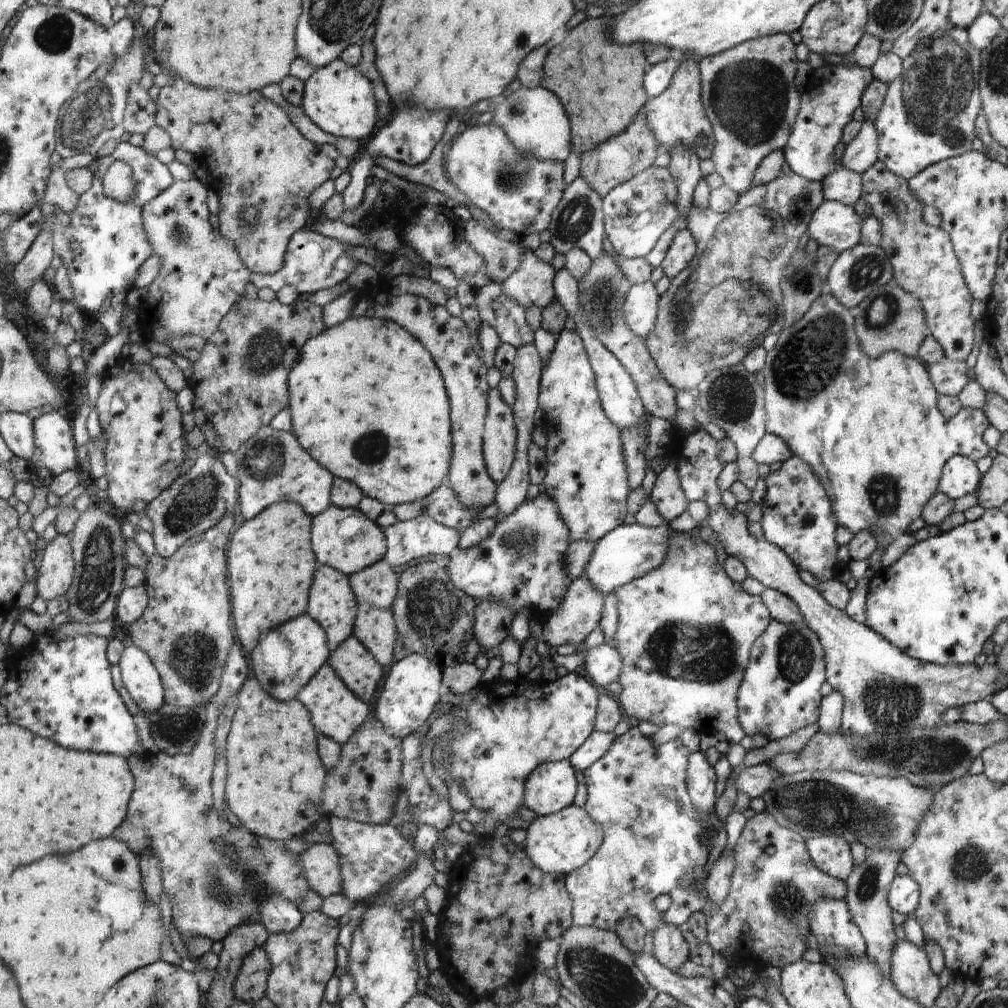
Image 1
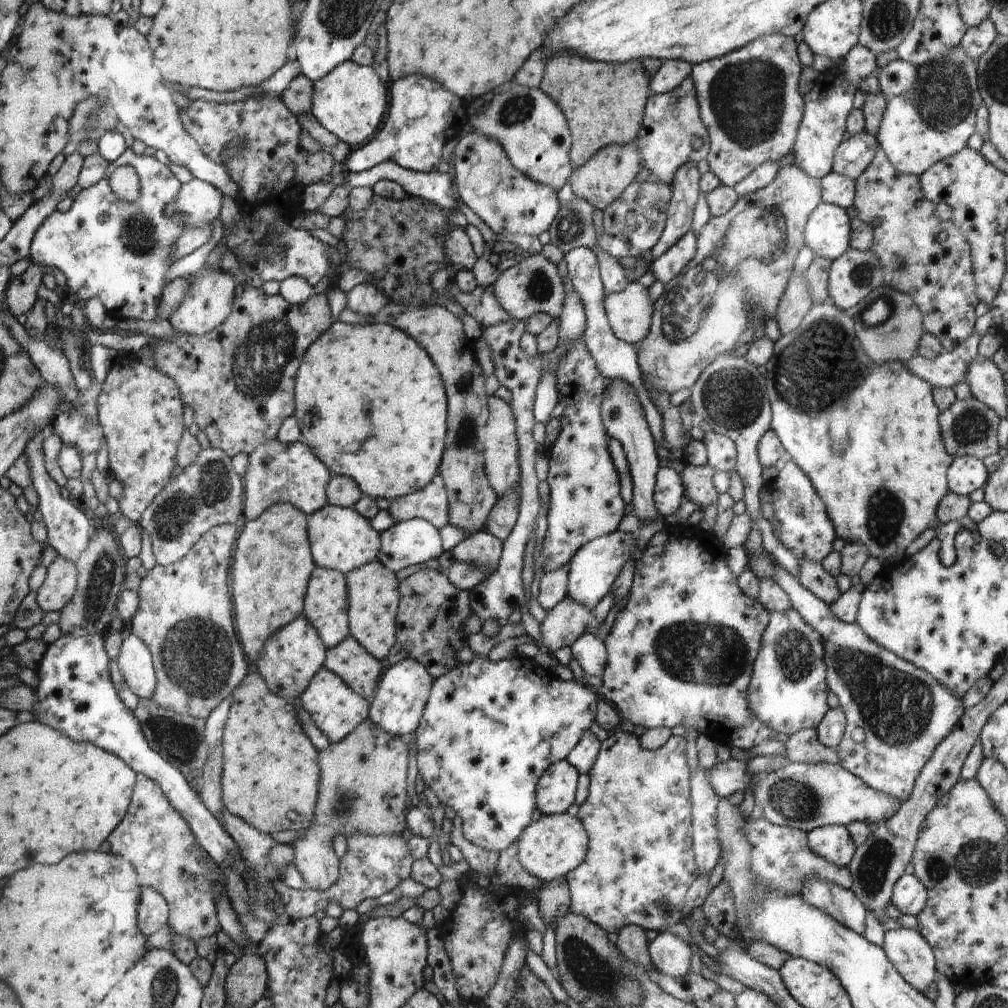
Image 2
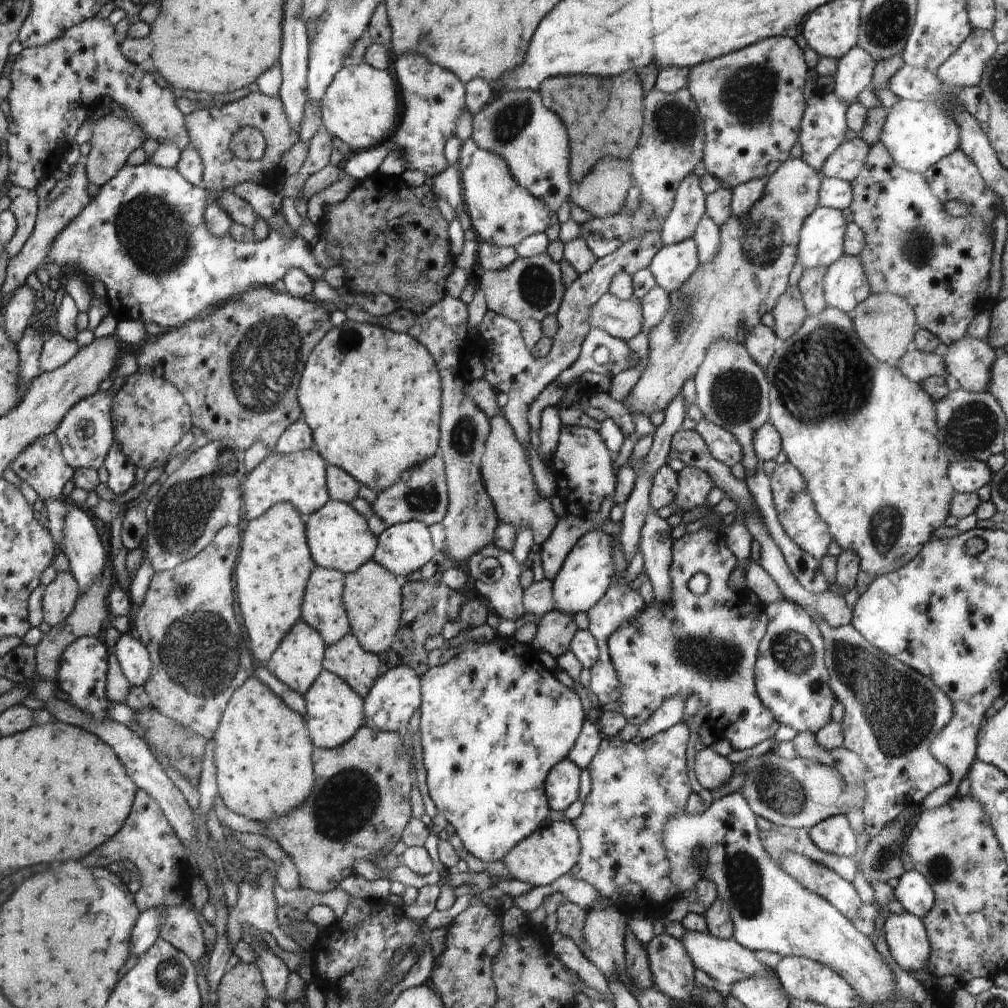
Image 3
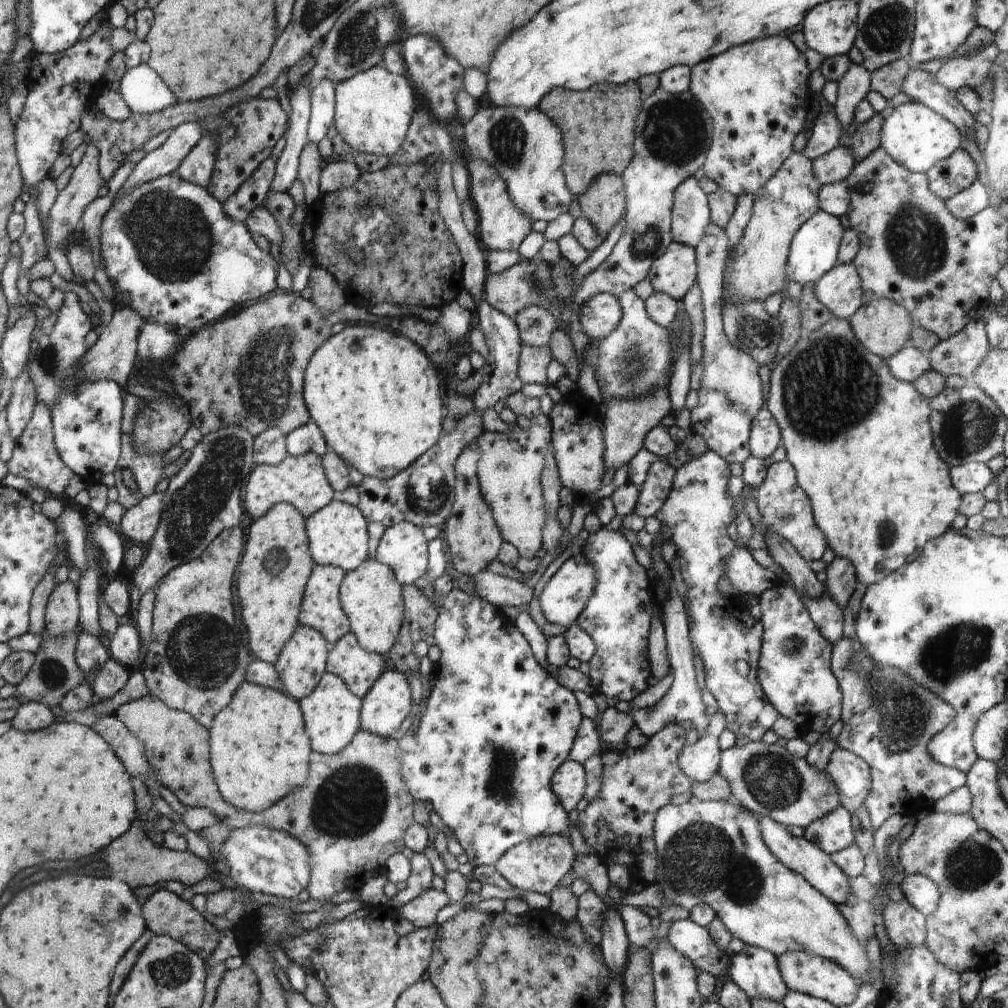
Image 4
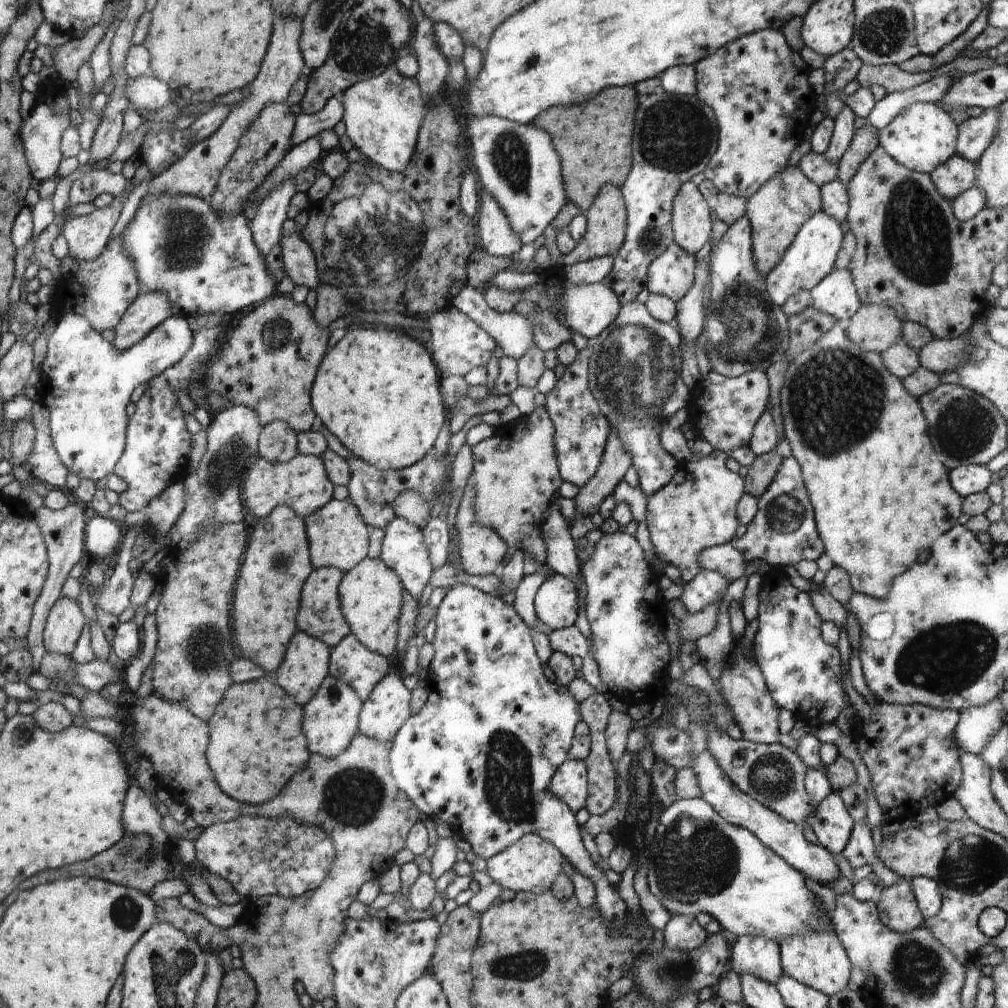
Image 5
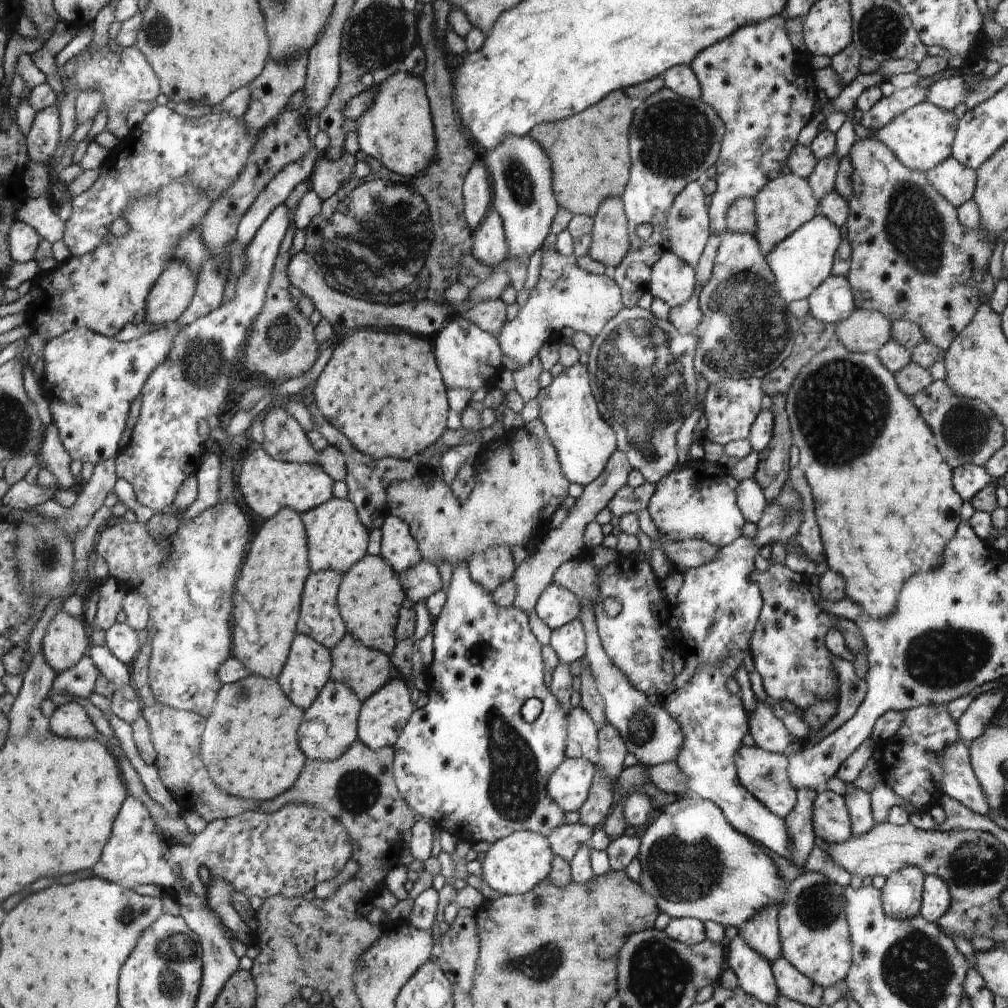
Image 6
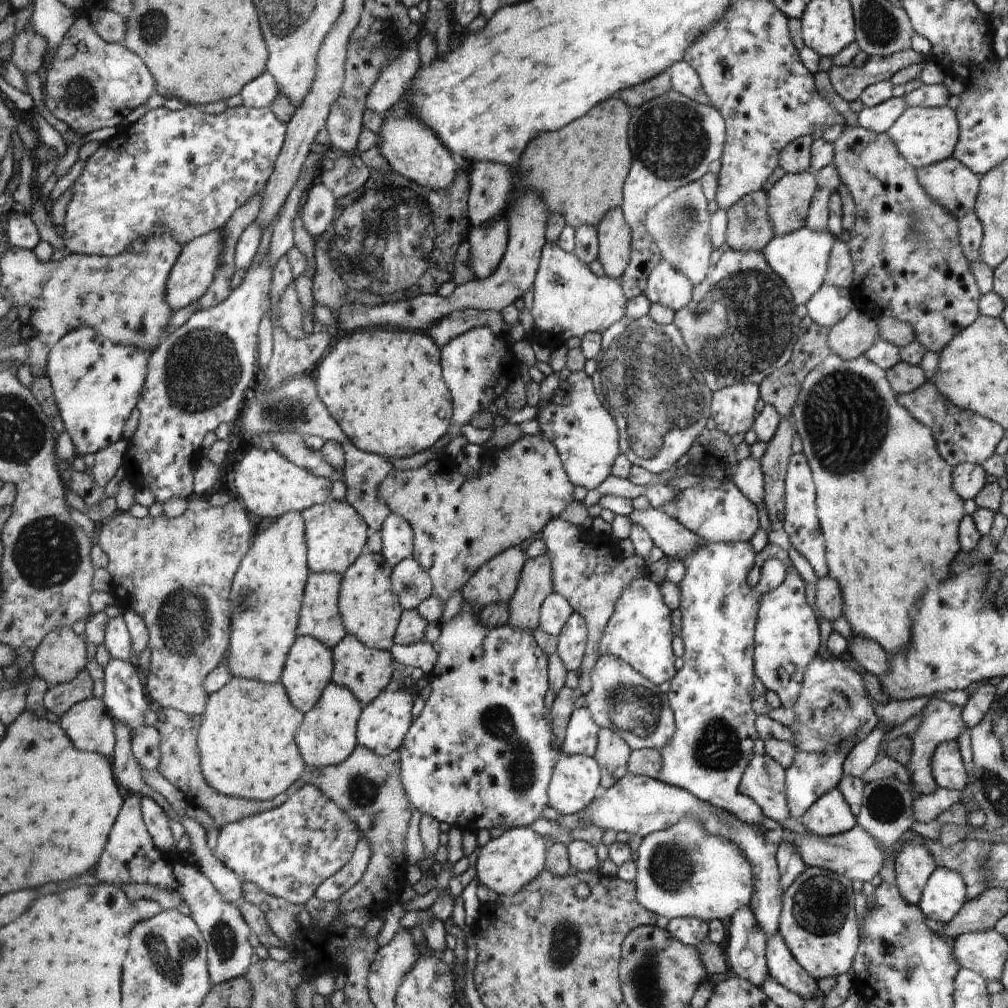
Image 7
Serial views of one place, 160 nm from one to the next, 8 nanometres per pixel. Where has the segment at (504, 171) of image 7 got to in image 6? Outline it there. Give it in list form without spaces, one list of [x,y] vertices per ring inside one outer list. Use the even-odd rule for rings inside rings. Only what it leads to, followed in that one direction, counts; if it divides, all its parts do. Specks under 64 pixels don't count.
[[[476,164],[467,175],[463,184],[463,198],[467,224],[472,230],[477,229],[486,219],[490,202],[492,202],[488,174],[484,166]]]

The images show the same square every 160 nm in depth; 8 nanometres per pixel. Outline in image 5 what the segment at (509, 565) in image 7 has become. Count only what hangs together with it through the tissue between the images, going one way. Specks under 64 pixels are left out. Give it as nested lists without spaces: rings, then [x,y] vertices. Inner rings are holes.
[[[474,475],[468,478],[464,494],[462,494],[462,502],[458,508],[456,516],[456,528],[458,528],[458,552],[460,552],[460,567],[467,574],[472,576],[490,576],[496,574],[496,569],[501,570],[501,562],[508,552],[511,552],[510,546],[498,536],[492,528],[486,528],[482,524],[476,522],[474,518]]]

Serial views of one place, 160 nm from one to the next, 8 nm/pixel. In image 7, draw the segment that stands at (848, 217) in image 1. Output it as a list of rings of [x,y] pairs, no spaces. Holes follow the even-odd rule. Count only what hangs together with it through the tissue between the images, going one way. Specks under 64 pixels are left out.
[[[804,225],[790,234],[775,235],[771,242],[763,248],[764,258],[787,283],[797,305],[806,304],[819,288],[826,284],[830,254],[836,239],[830,231],[815,231]]]

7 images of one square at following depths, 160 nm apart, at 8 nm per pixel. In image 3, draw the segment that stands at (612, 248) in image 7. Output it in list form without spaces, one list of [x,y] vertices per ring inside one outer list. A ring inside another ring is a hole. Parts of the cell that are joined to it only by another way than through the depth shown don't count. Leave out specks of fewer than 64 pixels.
[[[607,156],[600,159],[590,174],[584,176],[582,180],[572,181],[571,202],[588,210],[595,217],[603,217],[618,214],[618,211],[627,202],[628,191],[634,187],[632,184],[632,169],[629,159],[617,159]]]

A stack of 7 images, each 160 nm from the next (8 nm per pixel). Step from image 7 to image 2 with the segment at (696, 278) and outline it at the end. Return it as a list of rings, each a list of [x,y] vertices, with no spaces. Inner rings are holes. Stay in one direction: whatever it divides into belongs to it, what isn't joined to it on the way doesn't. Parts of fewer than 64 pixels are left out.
[[[695,162],[678,167],[671,182],[671,199],[663,233],[650,251],[652,260],[666,254],[691,230],[694,205],[700,196],[700,172]]]

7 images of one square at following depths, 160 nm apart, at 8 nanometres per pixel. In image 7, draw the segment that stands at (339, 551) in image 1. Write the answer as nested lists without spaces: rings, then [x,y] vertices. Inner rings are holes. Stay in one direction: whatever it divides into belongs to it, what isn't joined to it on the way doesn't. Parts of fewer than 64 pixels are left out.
[[[332,500],[315,504],[303,512],[308,543],[308,564],[317,573],[339,572],[341,575],[352,566],[364,548],[368,548],[368,539],[372,533],[361,514],[346,500]]]

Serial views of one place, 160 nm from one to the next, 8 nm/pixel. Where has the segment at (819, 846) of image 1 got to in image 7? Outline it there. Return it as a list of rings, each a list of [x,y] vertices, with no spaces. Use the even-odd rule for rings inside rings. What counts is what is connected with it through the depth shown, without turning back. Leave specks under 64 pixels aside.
[[[838,787],[815,800],[798,820],[810,834],[821,837],[839,835],[857,825],[856,816]]]

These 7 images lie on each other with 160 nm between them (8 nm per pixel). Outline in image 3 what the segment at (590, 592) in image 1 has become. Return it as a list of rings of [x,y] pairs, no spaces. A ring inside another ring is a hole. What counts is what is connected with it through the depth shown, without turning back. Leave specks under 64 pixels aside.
[[[553,608],[541,616],[536,635],[529,646],[538,652],[547,652],[558,659],[559,656],[571,650],[572,637],[577,630],[574,615]]]

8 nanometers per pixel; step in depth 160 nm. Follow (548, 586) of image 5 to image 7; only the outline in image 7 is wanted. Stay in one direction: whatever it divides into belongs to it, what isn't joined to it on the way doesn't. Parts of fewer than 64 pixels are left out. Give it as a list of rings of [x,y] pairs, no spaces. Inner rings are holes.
[[[553,591],[544,599],[539,614],[539,627],[557,637],[567,624],[567,620],[574,614],[574,609],[566,597]]]

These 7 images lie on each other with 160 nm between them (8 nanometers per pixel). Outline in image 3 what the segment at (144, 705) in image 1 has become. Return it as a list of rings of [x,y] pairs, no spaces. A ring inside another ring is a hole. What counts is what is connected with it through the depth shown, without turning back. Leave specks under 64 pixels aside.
[[[127,633],[122,634],[113,653],[131,685],[142,687],[151,678],[153,664],[150,652],[140,639],[133,638]]]

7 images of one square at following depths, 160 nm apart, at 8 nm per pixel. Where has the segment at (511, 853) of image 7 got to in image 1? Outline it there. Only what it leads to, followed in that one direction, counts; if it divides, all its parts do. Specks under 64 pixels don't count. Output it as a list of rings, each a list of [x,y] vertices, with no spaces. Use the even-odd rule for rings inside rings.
[[[571,804],[551,815],[537,816],[527,828],[524,848],[532,862],[547,873],[567,875],[588,863],[602,844],[602,827],[584,807]]]

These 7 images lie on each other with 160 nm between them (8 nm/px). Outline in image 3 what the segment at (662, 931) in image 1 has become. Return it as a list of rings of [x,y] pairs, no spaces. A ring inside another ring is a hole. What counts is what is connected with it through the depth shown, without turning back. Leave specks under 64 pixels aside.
[[[667,933],[654,935],[646,944],[653,984],[673,1002],[690,1004],[690,990],[694,991],[694,961],[683,942]]]

